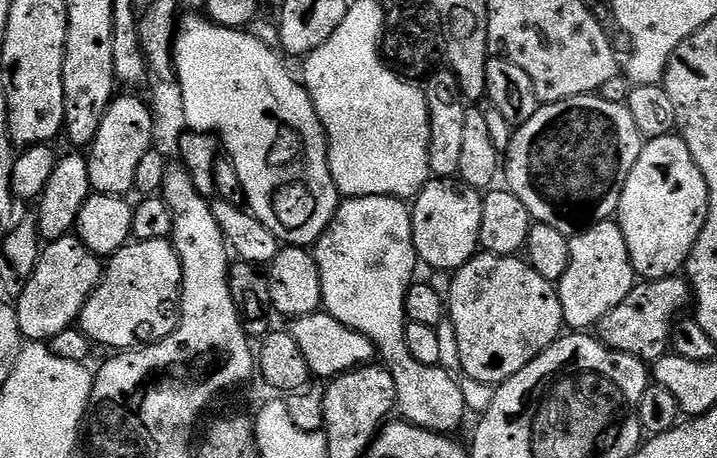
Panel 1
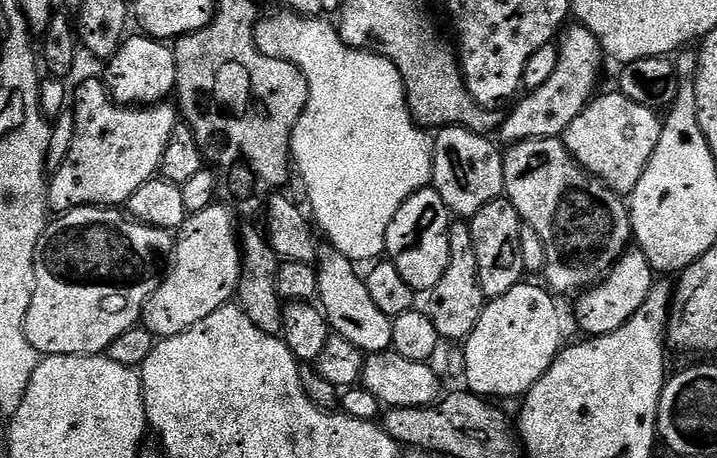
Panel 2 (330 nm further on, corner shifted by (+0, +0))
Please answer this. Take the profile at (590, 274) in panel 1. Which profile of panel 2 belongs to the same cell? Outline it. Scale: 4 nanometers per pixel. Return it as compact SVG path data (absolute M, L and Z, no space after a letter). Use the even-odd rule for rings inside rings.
M629 250L620 257L620 261L613 267L612 271L594 287L586 292L579 293L576 304L576 320L580 328L589 337L605 336L618 326L630 322L634 314L638 314L638 306L646 302L654 283L654 270L646 258L638 250Z

